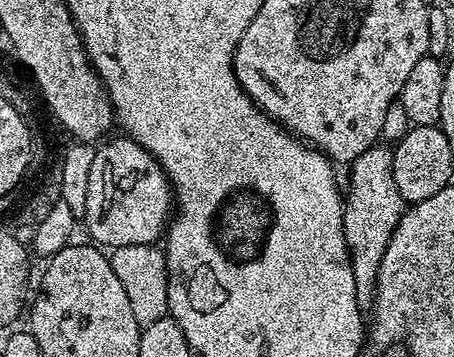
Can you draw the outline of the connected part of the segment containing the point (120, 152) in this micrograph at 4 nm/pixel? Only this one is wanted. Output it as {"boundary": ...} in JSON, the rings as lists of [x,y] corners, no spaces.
{"boundary":[[[120,135],[114,141],[106,140],[104,143],[98,144],[93,151],[93,158],[91,159],[91,176],[87,178],[87,207],[85,208],[85,215],[83,224],[85,229],[90,233],[92,240],[98,246],[106,247],[110,250],[118,249],[119,247],[127,247],[128,245],[157,245],[162,240],[163,234],[166,232],[167,226],[171,220],[171,214],[175,209],[175,189],[169,183],[169,176],[166,175],[165,169],[157,162],[157,158],[153,154],[148,153],[139,143],[135,143],[127,135]]]}

